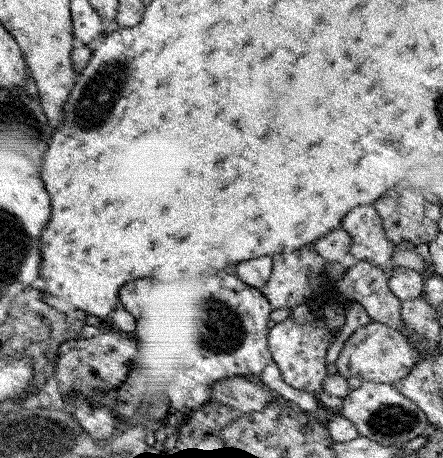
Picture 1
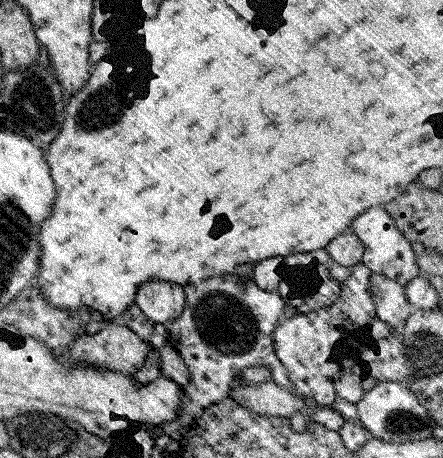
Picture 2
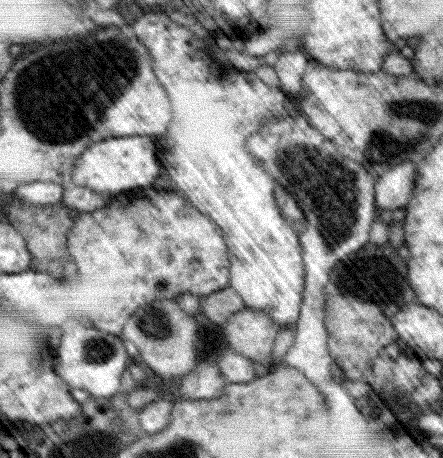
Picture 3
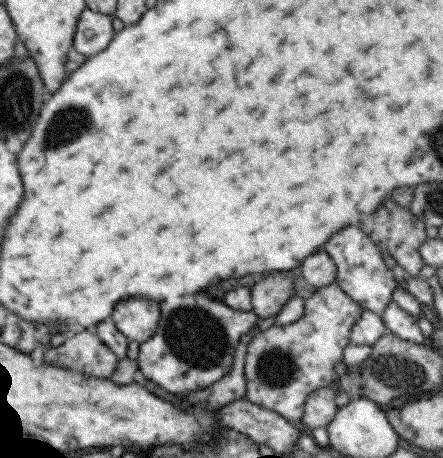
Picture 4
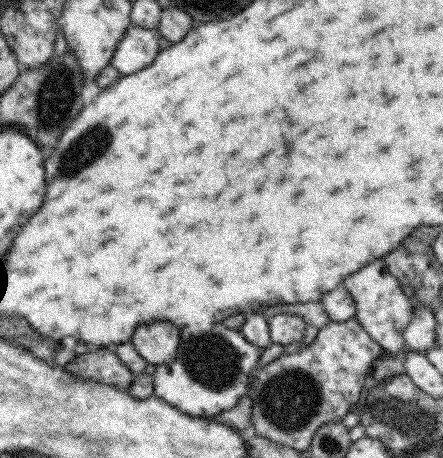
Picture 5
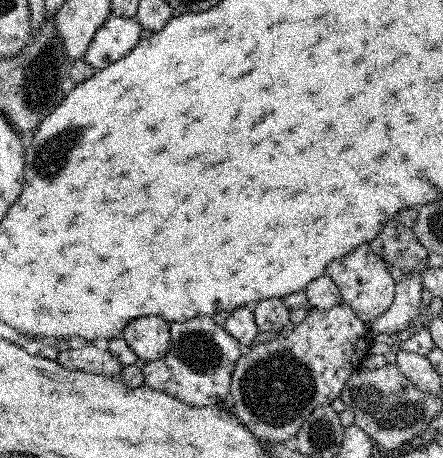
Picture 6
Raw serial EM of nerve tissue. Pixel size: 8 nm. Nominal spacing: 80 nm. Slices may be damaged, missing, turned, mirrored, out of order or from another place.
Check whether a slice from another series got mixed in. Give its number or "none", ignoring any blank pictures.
3

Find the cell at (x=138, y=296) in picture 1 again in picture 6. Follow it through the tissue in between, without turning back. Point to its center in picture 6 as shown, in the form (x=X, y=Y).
(x=149, y=338)

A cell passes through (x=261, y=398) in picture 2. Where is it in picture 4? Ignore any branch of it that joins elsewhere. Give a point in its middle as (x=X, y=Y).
(x=264, y=426)

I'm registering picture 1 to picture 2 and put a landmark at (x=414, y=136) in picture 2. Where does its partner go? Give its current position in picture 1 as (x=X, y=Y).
(x=398, y=131)

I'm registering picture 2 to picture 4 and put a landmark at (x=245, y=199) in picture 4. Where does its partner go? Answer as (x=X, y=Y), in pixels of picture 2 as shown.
(x=268, y=181)

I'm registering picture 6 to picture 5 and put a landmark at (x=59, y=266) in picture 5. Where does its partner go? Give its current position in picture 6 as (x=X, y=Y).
(x=44, y=262)

